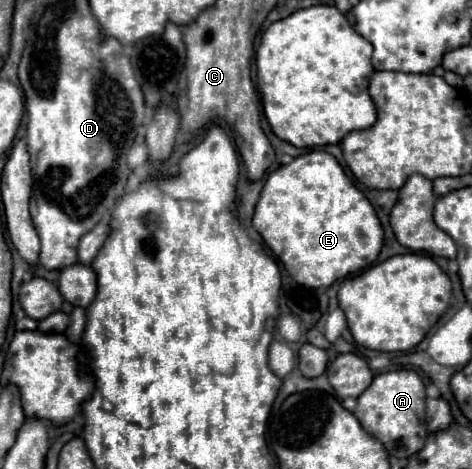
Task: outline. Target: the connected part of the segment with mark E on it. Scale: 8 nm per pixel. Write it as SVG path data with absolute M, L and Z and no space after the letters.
M324 150L306 152L266 178L252 216L252 226L264 238L264 244L272 254L286 266L288 274L308 288L332 286L340 278L358 274L376 260L384 239L380 220L368 198L352 184L336 158Z

